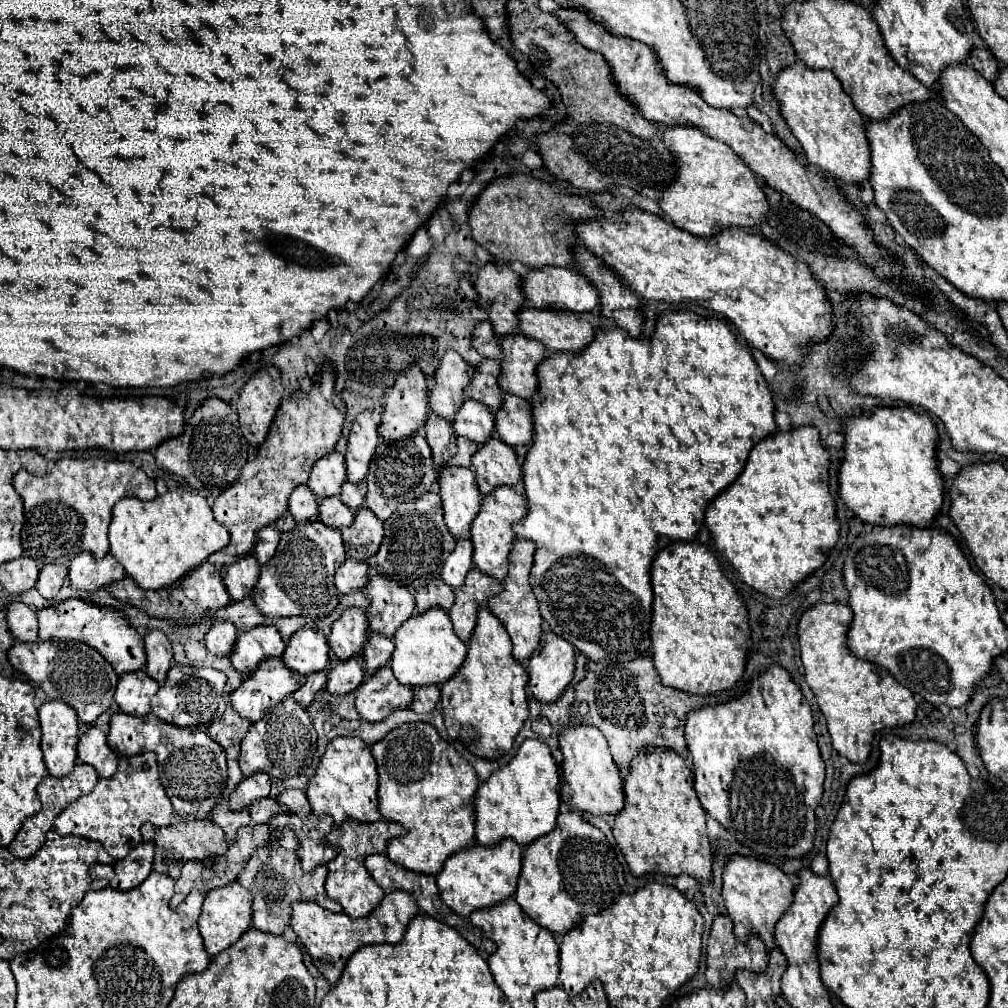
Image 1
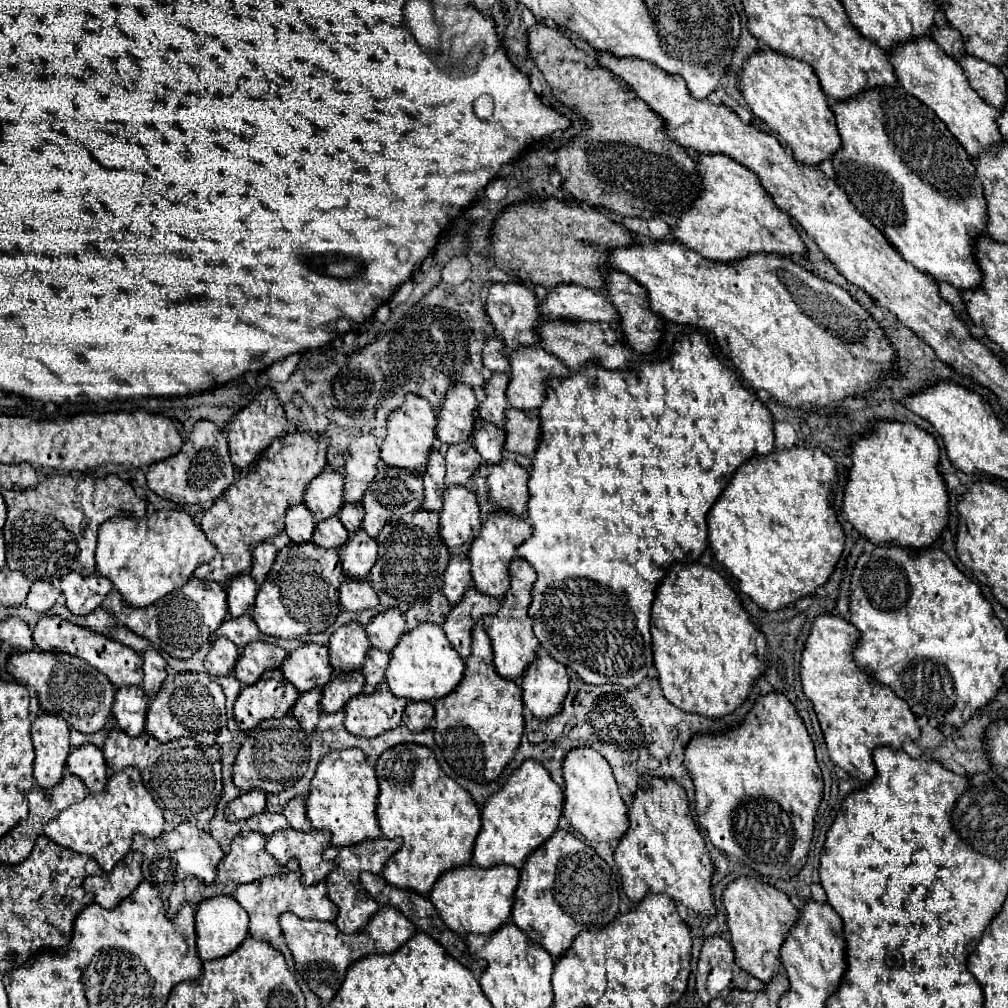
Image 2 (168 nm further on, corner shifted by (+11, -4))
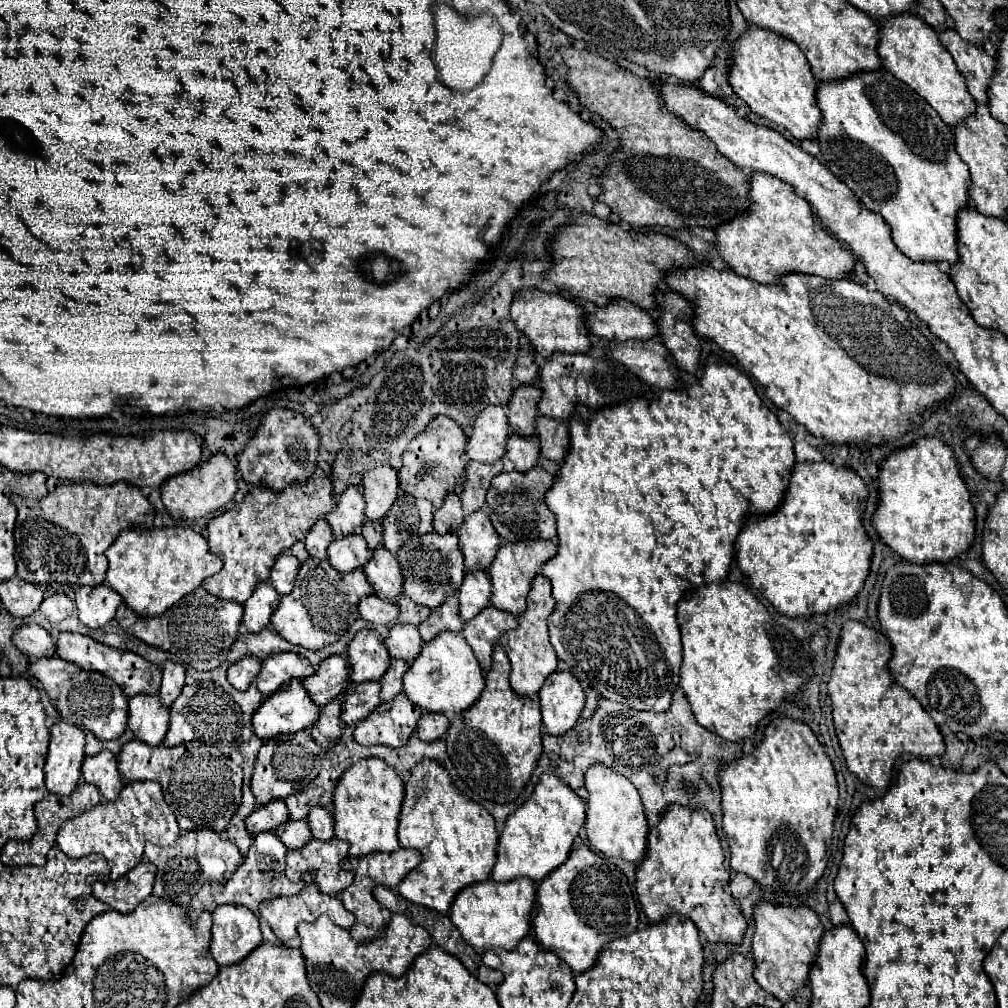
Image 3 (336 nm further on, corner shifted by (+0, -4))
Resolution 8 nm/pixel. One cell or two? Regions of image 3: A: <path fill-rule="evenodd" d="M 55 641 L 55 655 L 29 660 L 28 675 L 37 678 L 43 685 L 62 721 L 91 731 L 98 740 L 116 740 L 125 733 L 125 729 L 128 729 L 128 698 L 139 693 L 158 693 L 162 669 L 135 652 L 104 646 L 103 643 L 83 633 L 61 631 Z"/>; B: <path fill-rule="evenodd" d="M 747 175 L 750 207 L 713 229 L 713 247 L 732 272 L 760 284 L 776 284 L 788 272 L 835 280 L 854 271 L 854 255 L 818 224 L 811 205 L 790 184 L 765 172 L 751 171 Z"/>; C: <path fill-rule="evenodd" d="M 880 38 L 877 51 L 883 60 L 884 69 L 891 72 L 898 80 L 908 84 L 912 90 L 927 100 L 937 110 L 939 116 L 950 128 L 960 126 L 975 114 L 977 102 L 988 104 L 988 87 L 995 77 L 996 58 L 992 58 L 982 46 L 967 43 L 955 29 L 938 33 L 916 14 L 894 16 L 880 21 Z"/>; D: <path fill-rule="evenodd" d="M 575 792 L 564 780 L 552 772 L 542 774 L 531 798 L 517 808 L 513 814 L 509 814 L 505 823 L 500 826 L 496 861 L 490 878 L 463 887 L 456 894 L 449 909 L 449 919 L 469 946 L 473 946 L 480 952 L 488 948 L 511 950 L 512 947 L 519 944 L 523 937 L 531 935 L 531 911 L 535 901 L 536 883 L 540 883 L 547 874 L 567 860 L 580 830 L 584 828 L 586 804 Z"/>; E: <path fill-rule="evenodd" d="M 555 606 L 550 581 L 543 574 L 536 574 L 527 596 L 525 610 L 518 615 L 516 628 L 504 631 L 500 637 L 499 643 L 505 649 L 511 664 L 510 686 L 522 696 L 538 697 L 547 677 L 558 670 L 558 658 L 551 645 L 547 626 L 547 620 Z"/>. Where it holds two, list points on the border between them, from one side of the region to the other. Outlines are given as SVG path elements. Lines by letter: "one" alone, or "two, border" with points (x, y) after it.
A: two, border (53, 655), (76, 663), (81, 667), (102, 672), (110, 677), (128, 697)
B: one
C: two, border (938, 33), (938, 39), (946, 47), (956, 68), (966, 79), (966, 87), (976, 102)
D: two, border (490, 877), (496, 882), (505, 882), (518, 875), (524, 875), (536, 882)
E: one

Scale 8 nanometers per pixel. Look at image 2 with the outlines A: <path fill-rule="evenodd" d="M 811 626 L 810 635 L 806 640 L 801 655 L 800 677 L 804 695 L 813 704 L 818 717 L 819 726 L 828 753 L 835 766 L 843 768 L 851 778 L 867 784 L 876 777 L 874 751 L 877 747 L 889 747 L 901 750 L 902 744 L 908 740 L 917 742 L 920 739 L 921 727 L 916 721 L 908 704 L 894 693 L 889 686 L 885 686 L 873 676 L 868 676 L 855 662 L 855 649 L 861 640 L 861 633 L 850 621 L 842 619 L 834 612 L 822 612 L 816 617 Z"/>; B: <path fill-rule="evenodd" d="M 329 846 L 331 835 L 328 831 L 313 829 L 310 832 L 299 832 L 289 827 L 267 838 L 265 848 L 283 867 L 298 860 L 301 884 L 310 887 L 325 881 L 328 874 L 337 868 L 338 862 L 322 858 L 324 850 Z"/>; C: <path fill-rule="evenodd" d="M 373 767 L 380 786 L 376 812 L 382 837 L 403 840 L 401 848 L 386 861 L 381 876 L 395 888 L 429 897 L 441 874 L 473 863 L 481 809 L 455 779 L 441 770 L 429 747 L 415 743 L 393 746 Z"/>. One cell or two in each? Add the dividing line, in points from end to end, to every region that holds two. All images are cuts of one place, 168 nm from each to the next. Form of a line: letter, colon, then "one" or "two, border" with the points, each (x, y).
A: one
B: one
C: one

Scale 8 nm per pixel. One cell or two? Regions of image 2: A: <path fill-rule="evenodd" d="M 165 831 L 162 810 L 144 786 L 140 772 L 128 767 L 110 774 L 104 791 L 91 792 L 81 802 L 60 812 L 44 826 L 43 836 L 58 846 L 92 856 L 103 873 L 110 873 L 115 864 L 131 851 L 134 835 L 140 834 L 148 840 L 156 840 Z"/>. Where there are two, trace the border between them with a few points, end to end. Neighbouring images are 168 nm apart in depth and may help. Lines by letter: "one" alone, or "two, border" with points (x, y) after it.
A: one

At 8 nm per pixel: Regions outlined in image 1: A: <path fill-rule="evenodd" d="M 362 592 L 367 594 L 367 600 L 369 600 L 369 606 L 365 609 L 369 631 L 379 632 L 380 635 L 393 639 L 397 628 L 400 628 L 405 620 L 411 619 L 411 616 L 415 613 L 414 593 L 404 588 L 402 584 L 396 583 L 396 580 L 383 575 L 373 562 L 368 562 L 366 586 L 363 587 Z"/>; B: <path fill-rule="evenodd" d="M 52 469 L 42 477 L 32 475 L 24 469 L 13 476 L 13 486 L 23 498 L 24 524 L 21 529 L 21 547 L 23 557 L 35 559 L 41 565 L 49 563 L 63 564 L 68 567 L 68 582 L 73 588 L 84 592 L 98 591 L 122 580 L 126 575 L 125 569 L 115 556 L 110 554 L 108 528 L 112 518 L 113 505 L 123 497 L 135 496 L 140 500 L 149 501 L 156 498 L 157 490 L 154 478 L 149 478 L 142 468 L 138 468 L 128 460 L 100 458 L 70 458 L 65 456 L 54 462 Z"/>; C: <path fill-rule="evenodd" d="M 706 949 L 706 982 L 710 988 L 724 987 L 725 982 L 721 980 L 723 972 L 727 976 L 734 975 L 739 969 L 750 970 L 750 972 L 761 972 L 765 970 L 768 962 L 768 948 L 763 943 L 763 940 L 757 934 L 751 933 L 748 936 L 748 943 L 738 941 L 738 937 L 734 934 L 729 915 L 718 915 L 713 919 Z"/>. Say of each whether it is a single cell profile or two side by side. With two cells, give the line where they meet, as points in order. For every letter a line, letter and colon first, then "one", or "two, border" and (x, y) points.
A: one
B: two, border (109, 553), (107, 552), (98, 558), (89, 551), (83, 550), (67, 566)
C: one

